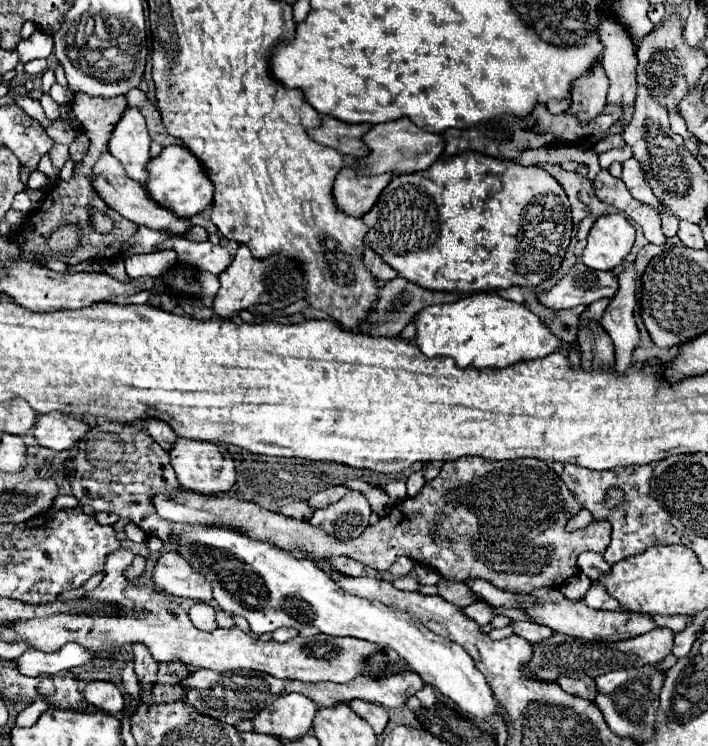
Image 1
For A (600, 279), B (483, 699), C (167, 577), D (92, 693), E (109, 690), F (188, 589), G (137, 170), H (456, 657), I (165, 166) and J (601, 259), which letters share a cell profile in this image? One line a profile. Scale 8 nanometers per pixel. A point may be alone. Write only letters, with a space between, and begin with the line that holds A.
A
B H
C F
D E
G
I
J

